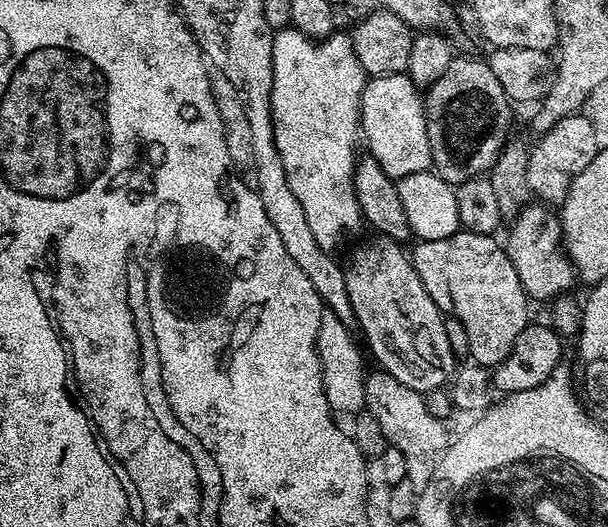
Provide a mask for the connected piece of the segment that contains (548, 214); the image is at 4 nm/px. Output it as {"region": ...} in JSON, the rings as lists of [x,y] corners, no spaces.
{"region":[[[529,202],[516,220],[511,221],[510,228],[512,233],[506,239],[508,257],[510,262],[514,262],[514,270],[518,270],[518,278],[529,297],[533,301],[552,302],[559,296],[571,293],[571,288],[578,284],[578,277],[572,259],[564,251],[559,215],[543,202]]]}

